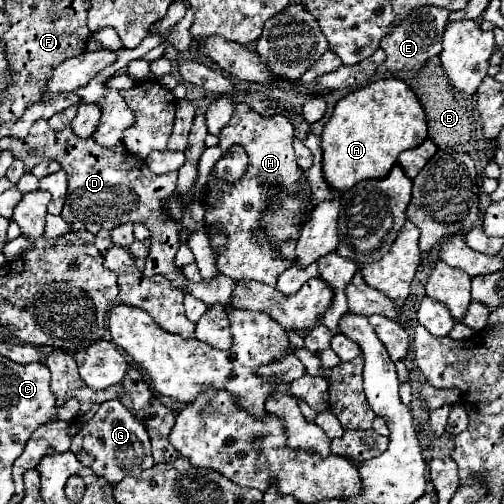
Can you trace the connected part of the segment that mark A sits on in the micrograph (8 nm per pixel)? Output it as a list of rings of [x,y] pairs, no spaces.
[[[378,79],[342,97],[326,121],[322,131],[324,179],[330,187],[346,191],[362,179],[386,177],[396,165],[396,157],[426,137],[426,115],[414,91],[402,79]]]

